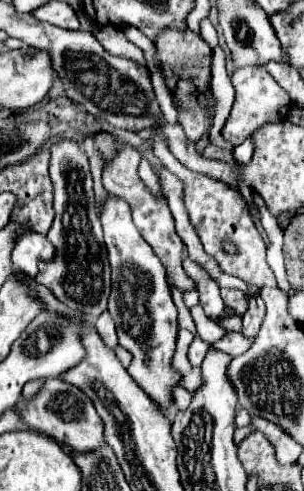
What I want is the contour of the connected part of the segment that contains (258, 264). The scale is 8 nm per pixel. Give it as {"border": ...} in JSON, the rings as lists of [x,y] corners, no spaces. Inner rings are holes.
{"border":[[[154,135],[154,145],[152,145],[152,149],[154,149],[154,155],[164,163],[164,167],[166,167],[170,173],[174,173],[174,175],[182,181],[182,185],[184,185],[184,207],[186,207],[186,211],[188,211],[188,217],[190,217],[192,227],[196,229],[196,233],[198,233],[198,237],[200,237],[200,241],[202,241],[202,245],[204,245],[204,251],[206,251],[210,257],[214,257],[214,259],[218,261],[218,265],[220,265],[226,273],[236,275],[236,277],[244,279],[246,283],[256,285],[256,287],[260,287],[260,289],[262,289],[262,287],[276,287],[274,273],[272,273],[270,265],[266,263],[266,243],[264,243],[264,239],[260,237],[256,225],[254,225],[252,219],[250,219],[250,213],[248,213],[246,203],[244,203],[244,197],[240,197],[240,193],[238,193],[236,189],[232,189],[232,187],[228,187],[228,185],[224,185],[224,183],[220,183],[220,181],[208,179],[206,175],[200,175],[200,173],[194,173],[194,171],[186,169],[186,167],[184,167],[180,161],[176,161],[176,157],[168,151],[168,143],[164,143],[164,137],[162,137],[162,135]],[[224,243],[232,243],[232,245],[236,247],[236,253],[234,253],[234,255],[232,255],[232,253],[226,253],[226,251],[224,251]]]}

